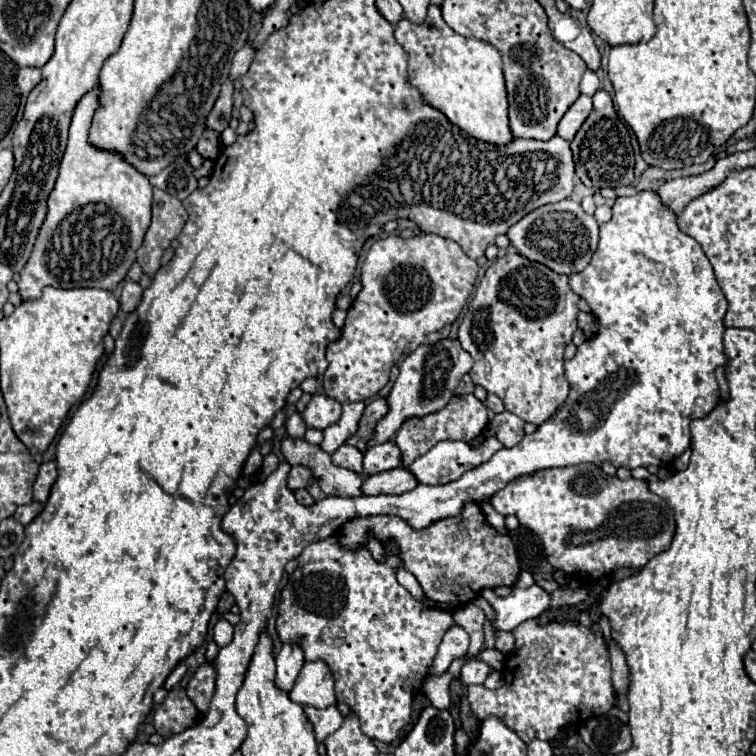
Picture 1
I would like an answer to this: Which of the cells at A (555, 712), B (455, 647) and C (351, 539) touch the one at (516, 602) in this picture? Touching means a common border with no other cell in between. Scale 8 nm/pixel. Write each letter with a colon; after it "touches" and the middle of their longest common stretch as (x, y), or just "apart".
A: touches (523, 623)
B: apart
C: touches (485, 589)

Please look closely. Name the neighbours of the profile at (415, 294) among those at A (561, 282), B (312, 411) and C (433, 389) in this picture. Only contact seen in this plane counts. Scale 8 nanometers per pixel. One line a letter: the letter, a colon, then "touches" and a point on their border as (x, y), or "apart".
A: touches (469, 299)
B: touches (331, 397)
C: touches (428, 343)

